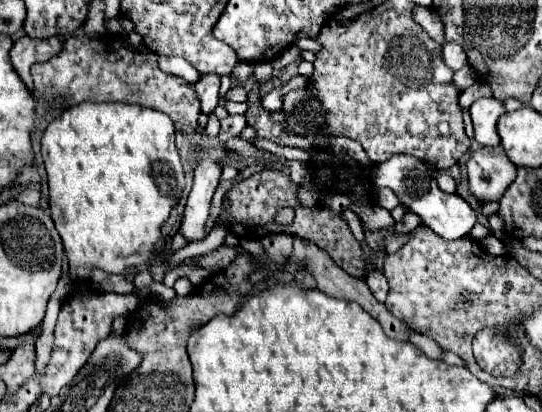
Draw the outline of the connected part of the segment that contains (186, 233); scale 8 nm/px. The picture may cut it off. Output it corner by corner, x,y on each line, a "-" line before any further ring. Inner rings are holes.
207,152
199,166
195,168
195,182
191,188
191,194
187,198
185,210
183,210
183,220
179,226
179,234
187,242
197,242
207,236
205,224
209,220
209,208
211,208
211,198
213,192
219,184
221,178
221,164
215,158
215,154

